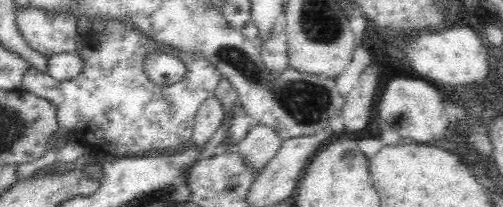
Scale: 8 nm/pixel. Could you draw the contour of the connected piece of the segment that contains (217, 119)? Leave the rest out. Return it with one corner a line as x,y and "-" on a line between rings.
213,94
205,99
197,111
192,138
193,143
205,143
221,125
226,116
223,102

